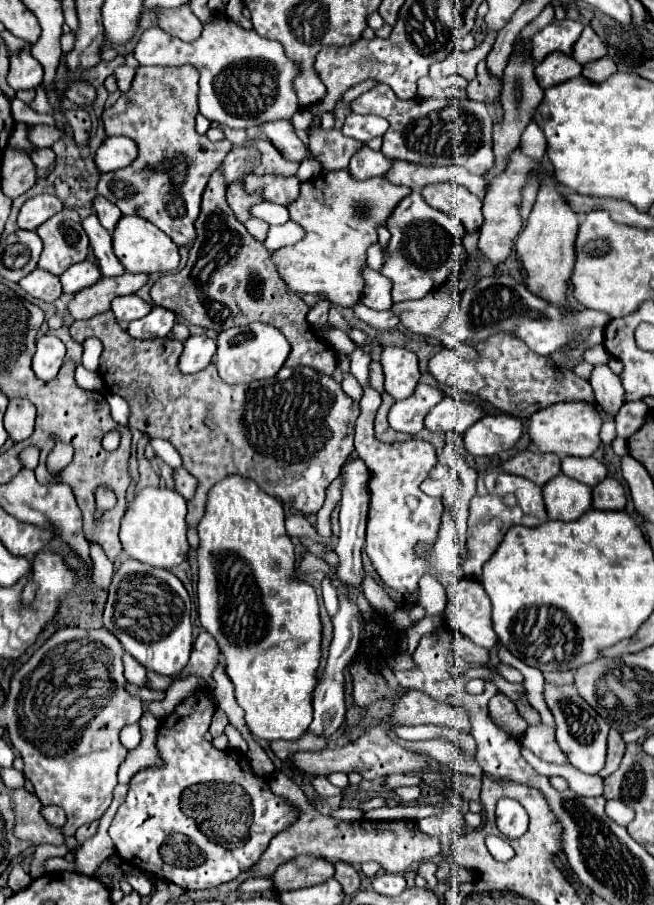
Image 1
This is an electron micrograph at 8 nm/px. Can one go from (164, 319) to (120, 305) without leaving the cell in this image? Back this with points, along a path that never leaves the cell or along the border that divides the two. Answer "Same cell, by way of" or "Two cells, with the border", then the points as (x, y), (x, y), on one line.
Two cells, with the border (129, 323), (131, 321), (136, 321), (137, 319), (142, 319), (143, 317), (145, 317), (145, 315), (148, 315), (153, 310), (153, 306)

